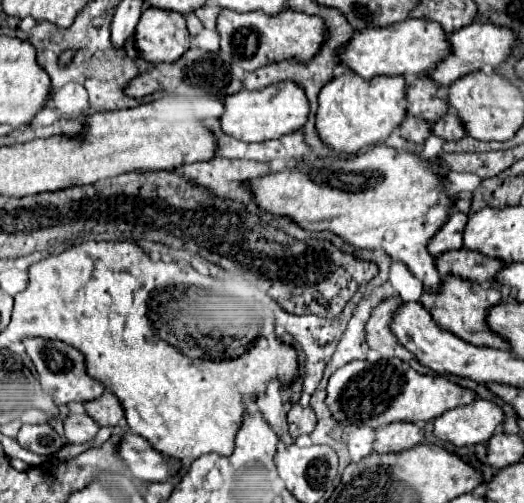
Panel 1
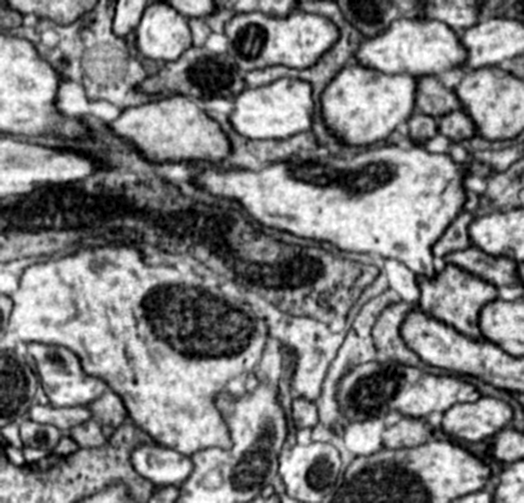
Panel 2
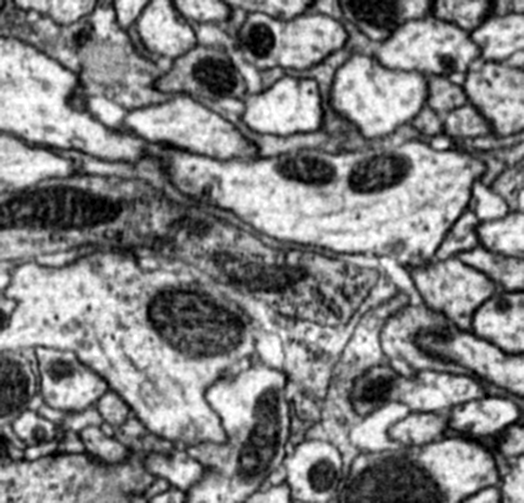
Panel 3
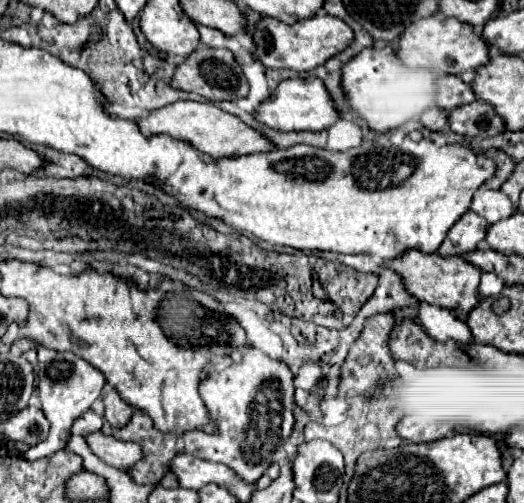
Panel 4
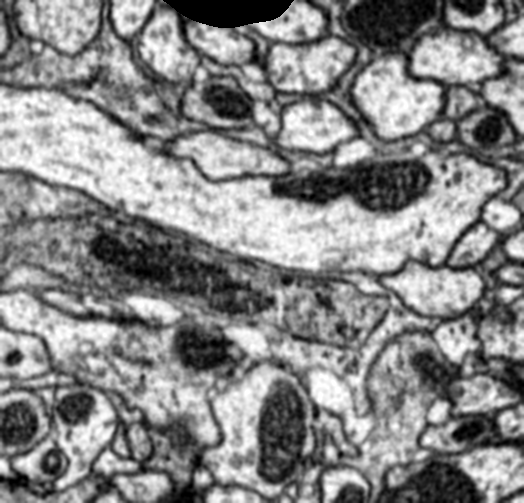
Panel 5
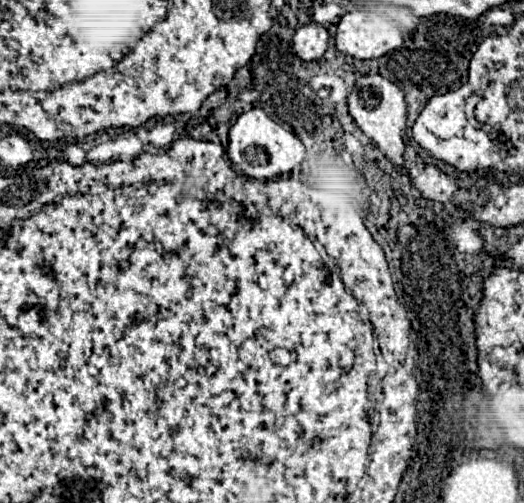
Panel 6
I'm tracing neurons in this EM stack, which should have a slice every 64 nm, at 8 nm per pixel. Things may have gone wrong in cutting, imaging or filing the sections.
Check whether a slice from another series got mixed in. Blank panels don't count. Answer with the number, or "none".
6

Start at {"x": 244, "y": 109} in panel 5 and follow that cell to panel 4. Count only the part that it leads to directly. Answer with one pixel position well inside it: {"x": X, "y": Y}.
{"x": 213, "y": 74}

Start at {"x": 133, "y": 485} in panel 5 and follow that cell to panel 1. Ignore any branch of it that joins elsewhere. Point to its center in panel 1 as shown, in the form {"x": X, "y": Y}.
{"x": 80, "y": 428}

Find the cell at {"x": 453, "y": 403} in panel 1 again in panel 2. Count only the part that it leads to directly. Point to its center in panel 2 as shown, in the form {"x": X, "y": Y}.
{"x": 368, "y": 392}

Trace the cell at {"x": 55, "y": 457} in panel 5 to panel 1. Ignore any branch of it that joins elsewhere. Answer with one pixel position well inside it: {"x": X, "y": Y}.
{"x": 42, "y": 440}

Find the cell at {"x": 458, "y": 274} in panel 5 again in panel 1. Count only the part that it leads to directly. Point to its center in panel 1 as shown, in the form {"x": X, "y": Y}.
{"x": 463, "y": 307}

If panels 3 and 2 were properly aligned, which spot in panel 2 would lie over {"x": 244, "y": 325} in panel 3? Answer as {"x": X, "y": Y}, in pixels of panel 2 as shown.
{"x": 244, "y": 325}

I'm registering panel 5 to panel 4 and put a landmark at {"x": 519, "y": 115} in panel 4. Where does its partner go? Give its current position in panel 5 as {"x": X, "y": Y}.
{"x": 521, "y": 125}

